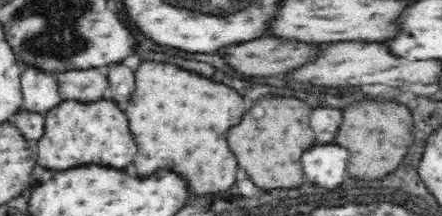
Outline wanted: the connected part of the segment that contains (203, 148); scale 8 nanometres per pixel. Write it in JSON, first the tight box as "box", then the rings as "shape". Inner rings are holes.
{"box":[125,61,245,193],"shape":[[[145,61],[135,69],[135,91],[125,107],[139,153],[137,173],[147,177],[159,167],[173,169],[191,181],[197,193],[225,191],[235,183],[237,161],[225,141],[229,127],[245,113],[241,95],[209,77],[197,77],[171,63]]]}

